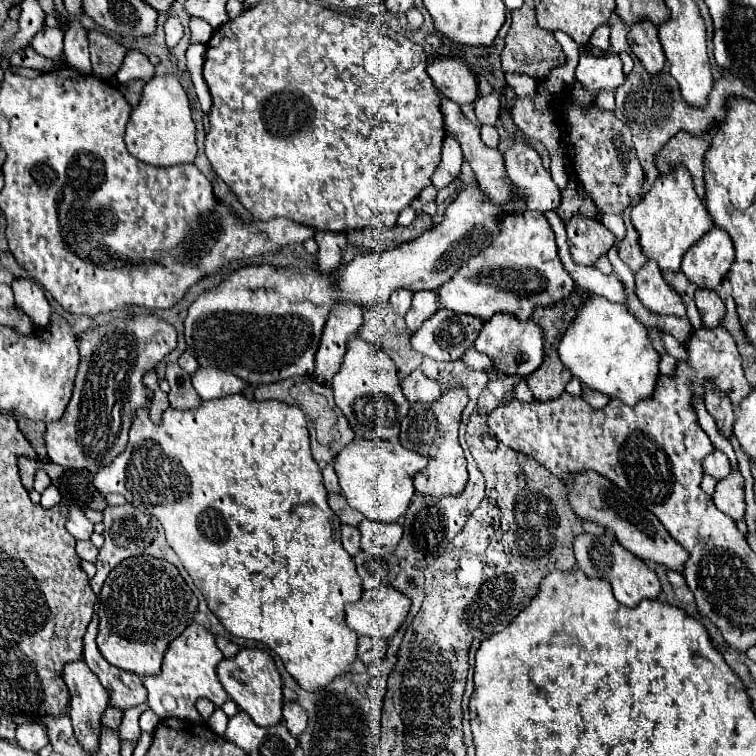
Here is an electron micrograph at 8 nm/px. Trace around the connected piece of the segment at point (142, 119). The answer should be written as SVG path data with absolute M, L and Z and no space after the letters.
M154 76L146 82L140 104L132 110L126 126L126 146L142 162L150 166L176 166L194 162L196 158L196 128L192 120L190 100L176 76Z

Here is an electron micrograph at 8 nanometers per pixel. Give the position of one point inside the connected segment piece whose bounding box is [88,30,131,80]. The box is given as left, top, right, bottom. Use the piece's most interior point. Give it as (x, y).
(106, 54)

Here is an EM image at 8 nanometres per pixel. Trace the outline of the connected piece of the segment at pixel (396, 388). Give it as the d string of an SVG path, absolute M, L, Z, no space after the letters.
M352 338L348 342L342 368L332 380L334 402L346 414L352 430L362 438L376 440L398 440L400 422L408 414L408 400L402 394L396 364L390 356L378 350L372 342L362 338Z

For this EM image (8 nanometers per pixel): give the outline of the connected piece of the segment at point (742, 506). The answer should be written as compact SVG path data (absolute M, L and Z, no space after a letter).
M730 472L728 478L716 484L714 504L718 510L728 514L734 522L742 522L746 516L746 502L744 502L744 478L740 472Z

